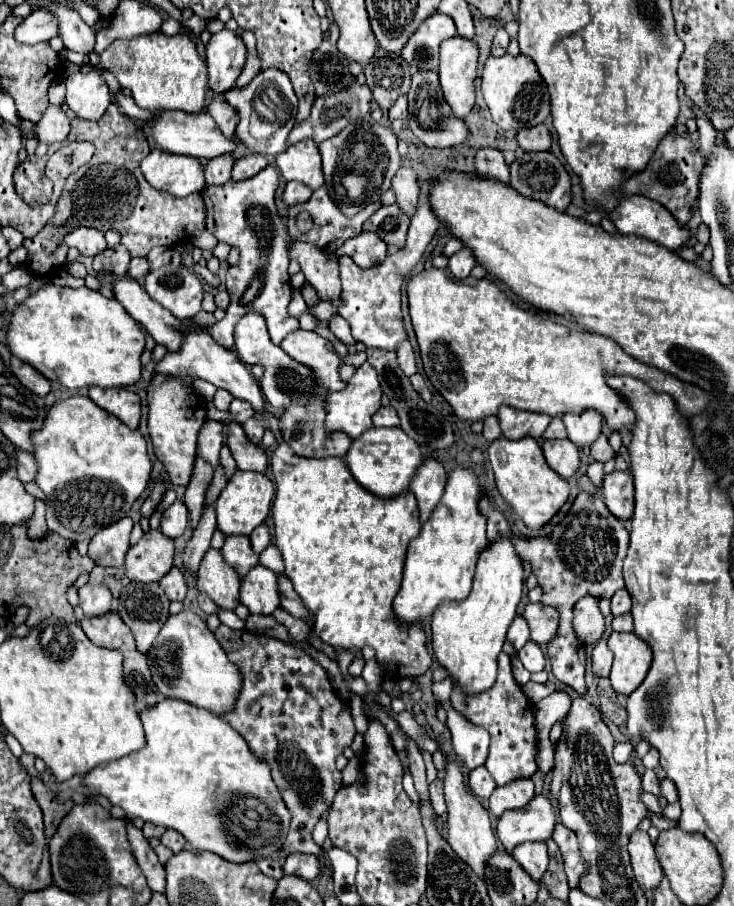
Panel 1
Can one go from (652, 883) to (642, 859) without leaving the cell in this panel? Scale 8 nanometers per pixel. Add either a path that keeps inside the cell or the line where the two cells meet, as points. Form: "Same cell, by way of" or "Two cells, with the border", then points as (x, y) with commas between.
Same cell, by way of (649, 871)

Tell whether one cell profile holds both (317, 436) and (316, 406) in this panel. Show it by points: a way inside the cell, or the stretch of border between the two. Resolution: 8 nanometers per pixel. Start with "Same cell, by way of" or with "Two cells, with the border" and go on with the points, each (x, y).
Same cell, by way of (317, 421)

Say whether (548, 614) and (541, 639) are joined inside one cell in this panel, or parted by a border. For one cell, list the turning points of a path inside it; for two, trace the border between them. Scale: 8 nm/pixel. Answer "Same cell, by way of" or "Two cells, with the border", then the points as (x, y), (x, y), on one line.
Same cell, by way of (543, 626)

